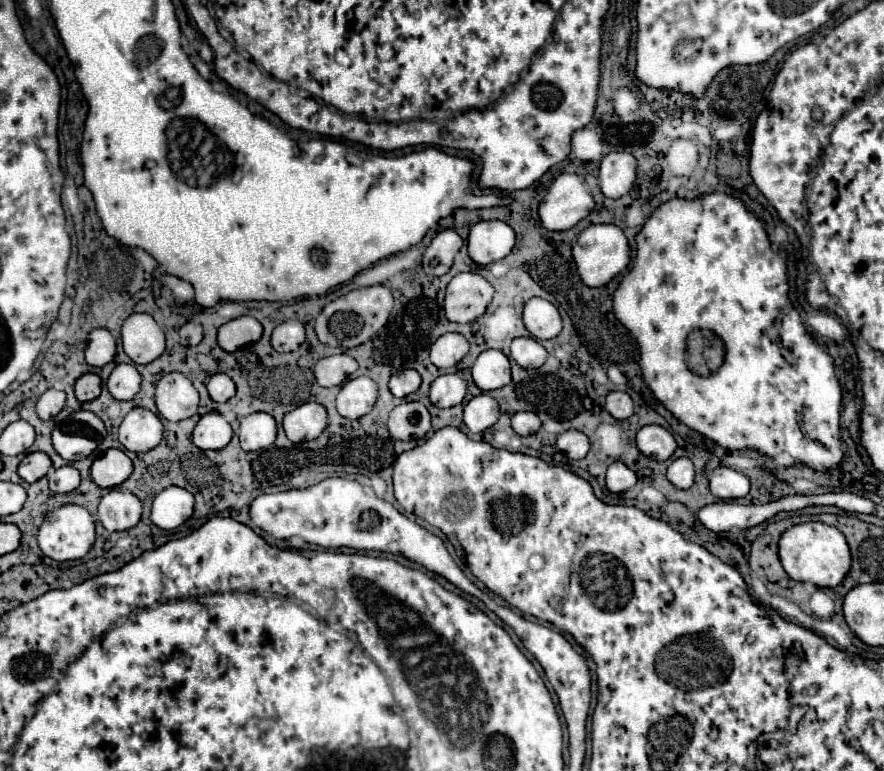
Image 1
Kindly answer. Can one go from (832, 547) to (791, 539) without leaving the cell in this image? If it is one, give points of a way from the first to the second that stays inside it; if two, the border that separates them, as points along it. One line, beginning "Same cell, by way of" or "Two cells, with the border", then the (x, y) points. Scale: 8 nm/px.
Same cell, by way of (812, 540)

